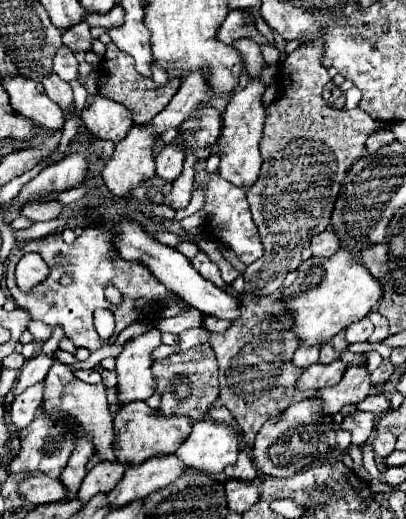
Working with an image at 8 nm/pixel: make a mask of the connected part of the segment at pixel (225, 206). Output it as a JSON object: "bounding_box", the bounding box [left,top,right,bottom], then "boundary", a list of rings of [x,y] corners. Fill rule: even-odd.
{"bounding_box":[194,161,264,265],"boundary":[[[204,161],[196,163],[194,189],[204,187],[204,211],[208,215],[208,233],[212,233],[226,247],[230,247],[244,265],[250,265],[252,261],[256,261],[264,255],[264,247],[258,237],[258,229],[252,221],[246,195],[242,193],[240,187],[234,187],[232,183],[222,179],[218,173],[208,173],[204,167],[206,167]]]}

